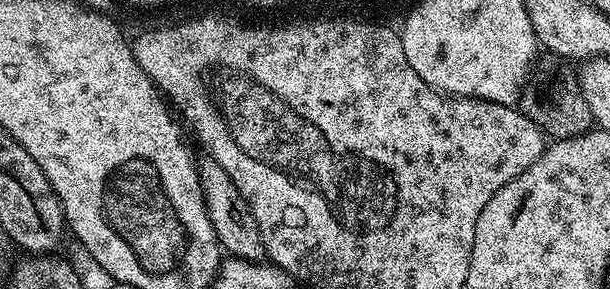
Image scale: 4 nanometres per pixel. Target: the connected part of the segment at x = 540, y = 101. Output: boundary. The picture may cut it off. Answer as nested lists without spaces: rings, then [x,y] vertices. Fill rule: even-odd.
[[[552,56],[541,57],[538,69],[534,74],[534,80],[525,85],[524,93],[521,94],[518,103],[520,113],[525,114],[535,126],[539,126],[545,135],[552,140],[573,138],[586,133],[594,126],[590,108],[586,108],[586,100],[582,100],[579,77],[568,66],[571,65],[561,64]]]

